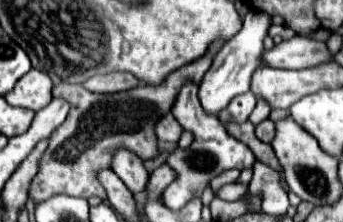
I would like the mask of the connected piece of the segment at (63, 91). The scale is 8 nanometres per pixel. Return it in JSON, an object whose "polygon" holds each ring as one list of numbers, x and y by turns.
{"polygon":[[224,41,214,43,210,51,204,57,200,57,200,61,180,67,178,71,168,75,168,79,162,85,138,85,134,89,108,93,108,95,90,93,82,85,72,85,72,83,54,85,52,95,68,101,70,111,66,121,48,139,48,147,38,161,38,173,30,183,28,199,32,199,34,203,42,203,54,195,70,195,70,197,84,197,84,199,90,199,96,195,100,199,106,199,106,191,98,181,98,173,110,167,114,151,124,147,136,153,142,161,156,159,158,137,154,133,154,127,156,127,154,121,158,123,158,119,162,119,172,111,178,91,186,81,192,81,192,83,202,81,204,73,210,69,212,59,222,45]]}

